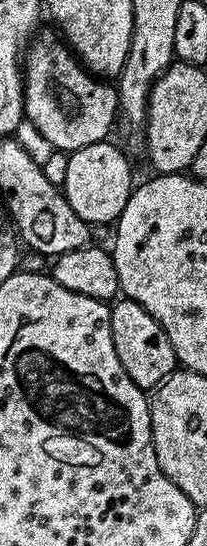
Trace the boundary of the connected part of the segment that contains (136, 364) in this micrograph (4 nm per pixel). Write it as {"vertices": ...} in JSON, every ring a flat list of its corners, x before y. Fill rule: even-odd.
{"vertices":[[117,301,111,307,111,312,110,328,114,336,114,352,118,352,118,360,122,360,126,376,130,376,130,380,134,380,134,384,138,384,141,390,151,391,171,376,178,366,176,353,166,332,158,324,158,320,154,320,154,316,150,316,150,312,146,312,146,308,142,308,142,304,137,302]]}

